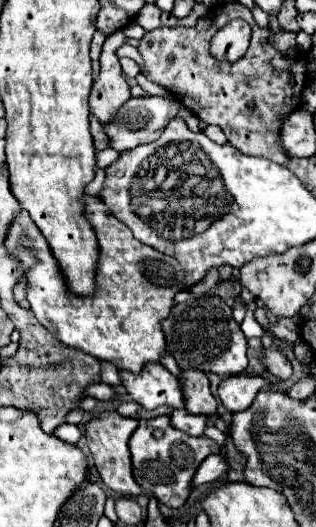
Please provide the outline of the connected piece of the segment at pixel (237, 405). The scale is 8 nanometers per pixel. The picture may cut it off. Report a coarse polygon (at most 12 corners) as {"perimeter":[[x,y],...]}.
{"perimeter":[[230,376],[218,396],[228,412],[252,404],[262,376]]}

